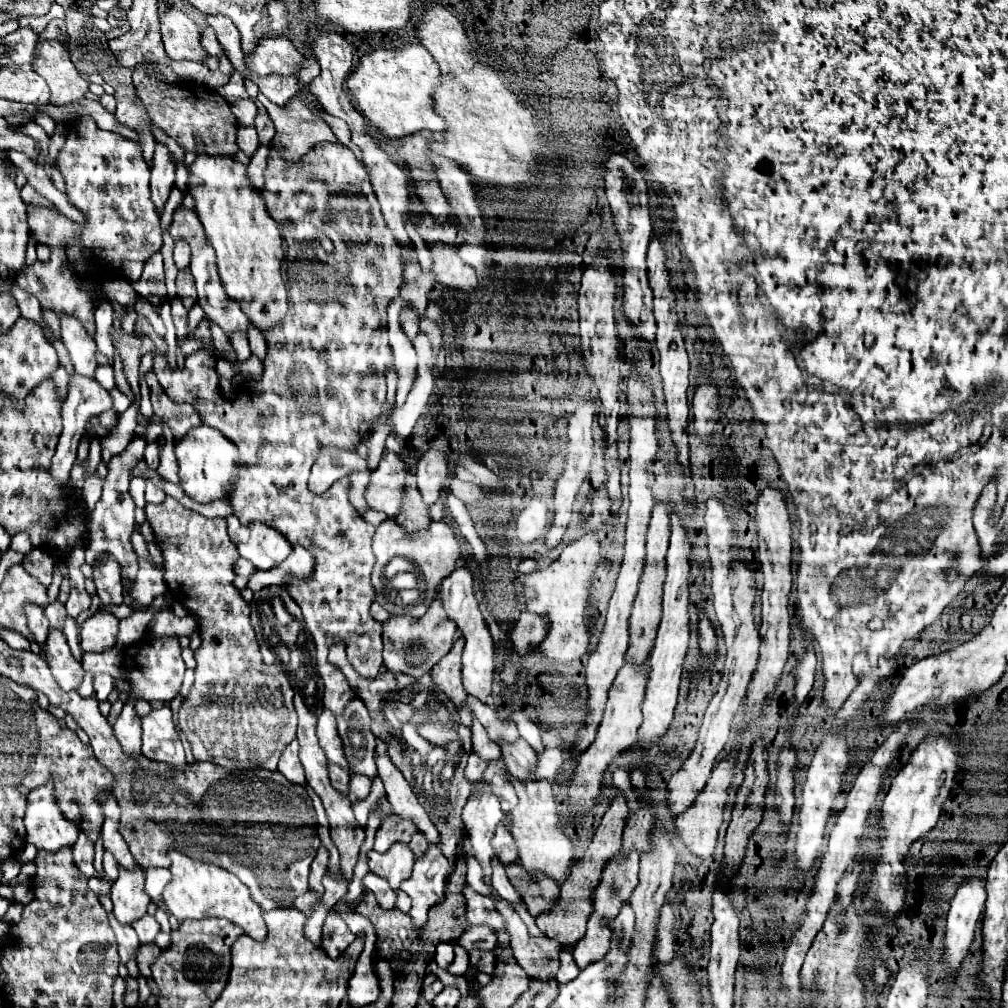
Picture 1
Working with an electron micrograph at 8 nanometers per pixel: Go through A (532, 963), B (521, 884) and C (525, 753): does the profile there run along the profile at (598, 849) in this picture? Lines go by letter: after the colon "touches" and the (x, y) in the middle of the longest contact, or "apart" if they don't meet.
A: touches (553, 939)
B: touches (552, 904)
C: apart

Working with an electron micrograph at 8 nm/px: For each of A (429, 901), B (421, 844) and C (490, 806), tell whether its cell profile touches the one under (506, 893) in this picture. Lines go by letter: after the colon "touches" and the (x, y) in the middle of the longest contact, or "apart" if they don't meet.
A: apart
B: apart
C: touches (491, 877)

